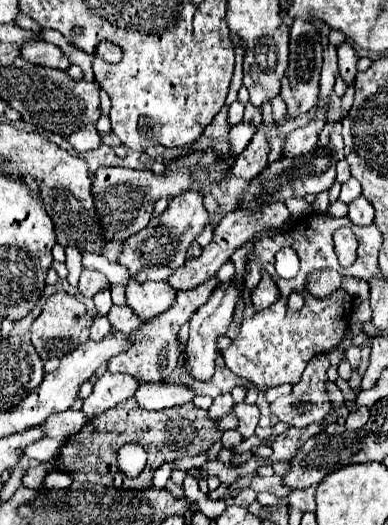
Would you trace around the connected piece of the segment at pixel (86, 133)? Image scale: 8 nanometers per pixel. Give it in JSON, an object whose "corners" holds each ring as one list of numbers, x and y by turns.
{"corners":[[87,125,85,129,69,135,67,139,69,139,69,143,71,143,77,151,81,151,81,153,93,151,93,149,97,149,97,147,101,145,101,137,99,137,95,125]]}

